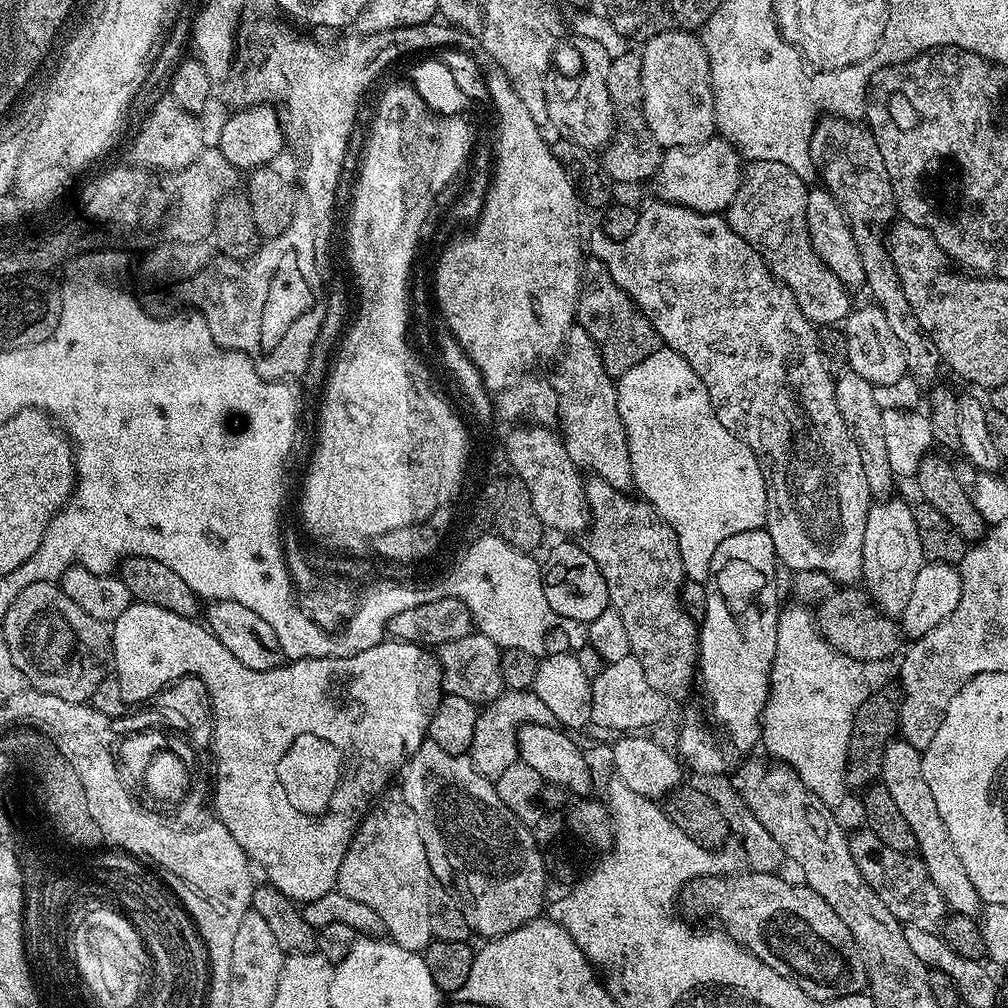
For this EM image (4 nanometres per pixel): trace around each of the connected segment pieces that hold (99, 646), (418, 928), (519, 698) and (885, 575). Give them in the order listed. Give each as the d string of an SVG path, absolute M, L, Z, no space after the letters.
M34 582L14 598L2 622L10 658L38 690L66 702L91 701L98 682L110 674L112 637L107 623L90 618L82 606L74 606L55 583Z
M403 802L388 804L385 808L376 806L366 813L342 858L335 891L346 894L346 898L355 898L362 902L362 906L370 906L370 910L378 914L383 931L390 939L411 952L423 953L435 940L469 939L470 929L460 913L459 903L453 893L444 888L438 878L434 878L434 870L430 870L430 862L426 858L426 846L422 846L422 834L418 834L416 815Z
M505 691L499 700L493 700L476 717L474 742L470 749L470 759L483 776L494 778L506 770L506 766L517 763L516 734L524 724L548 724L552 720L550 710L537 698L535 691Z
M877 499L868 510L866 538L862 542L862 584L885 616L899 618L904 615L906 602L910 602L914 578L918 578L918 570L925 564L926 557L918 538L913 505L892 499Z

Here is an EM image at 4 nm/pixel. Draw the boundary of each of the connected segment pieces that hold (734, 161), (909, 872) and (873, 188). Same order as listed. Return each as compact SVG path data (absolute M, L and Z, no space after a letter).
M713 138L697 148L669 148L660 157L660 168L656 171L654 185L660 191L659 199L666 204L677 204L695 212L709 214L723 213L730 206L734 194L738 194L738 186L742 175L742 157L736 148L723 138Z
M870 830L863 831L848 836L850 854L862 878L866 878L874 894L882 898L886 910L890 910L890 914L894 914L894 918L901 924L916 924L918 930L936 932L944 923L946 905L919 855L905 855L898 850L890 850L890 846L886 846L886 842L878 838L878 834Z
M824 114L812 132L810 154L823 187L832 193L848 220L858 255L862 258L862 270L866 270L866 292L876 299L873 300L875 307L886 314L886 322L906 354L908 376L931 385L937 379L935 376L942 372L942 361L926 333L920 331L918 318L914 318L914 310L910 310L910 302L906 302L898 270L894 270L894 262L888 253L888 230L898 213L890 174L886 174L886 162L882 162L877 145L872 132L863 123L847 120L845 116Z

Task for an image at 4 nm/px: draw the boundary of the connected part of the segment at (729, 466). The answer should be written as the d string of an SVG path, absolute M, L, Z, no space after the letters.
M662 346L650 358L642 358L638 366L630 366L616 380L618 414L626 426L632 483L635 491L652 505L656 515L672 527L687 579L701 582L709 579L708 567L714 550L730 534L764 528L768 523L768 491L762 478L760 463L750 446L740 440L714 414L710 394L702 386L702 378L694 374L690 362L667 346Z

